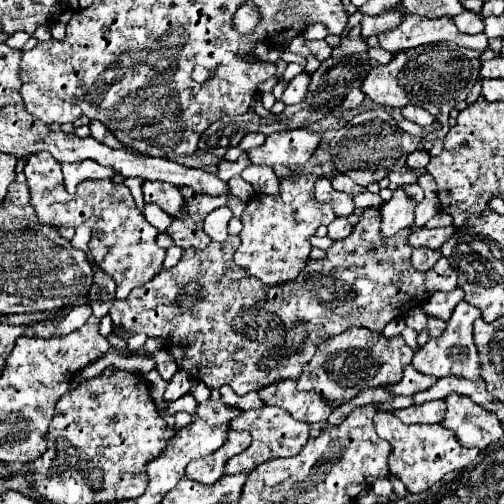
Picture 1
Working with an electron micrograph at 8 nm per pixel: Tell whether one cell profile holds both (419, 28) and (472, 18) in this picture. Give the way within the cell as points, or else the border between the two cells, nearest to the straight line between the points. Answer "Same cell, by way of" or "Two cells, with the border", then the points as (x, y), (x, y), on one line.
Two cells, with the border (453, 18), (453, 23), (457, 26), (457, 29), (459, 31), (462, 31), (463, 33), (477, 34), (480, 32), (484, 32)

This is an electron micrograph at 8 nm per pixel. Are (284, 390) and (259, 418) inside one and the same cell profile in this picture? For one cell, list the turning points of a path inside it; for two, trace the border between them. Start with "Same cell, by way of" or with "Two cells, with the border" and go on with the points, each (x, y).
Two cells, with the border (265, 405), (283, 408), (285, 409), (285, 411), (291, 413), (293, 419), (296, 419), (297, 421), (307, 422), (310, 424)

